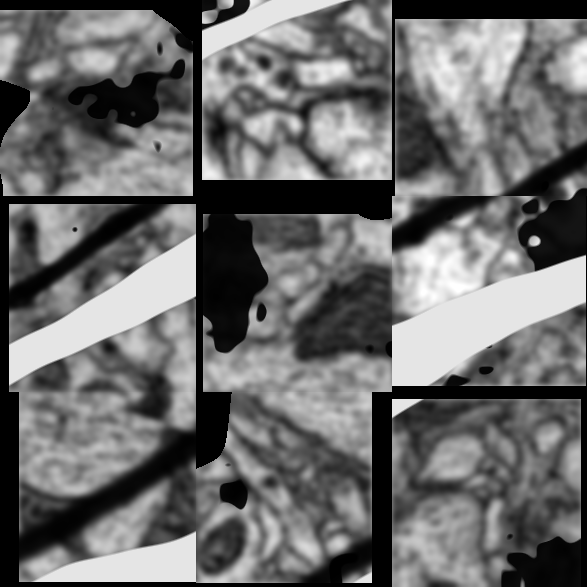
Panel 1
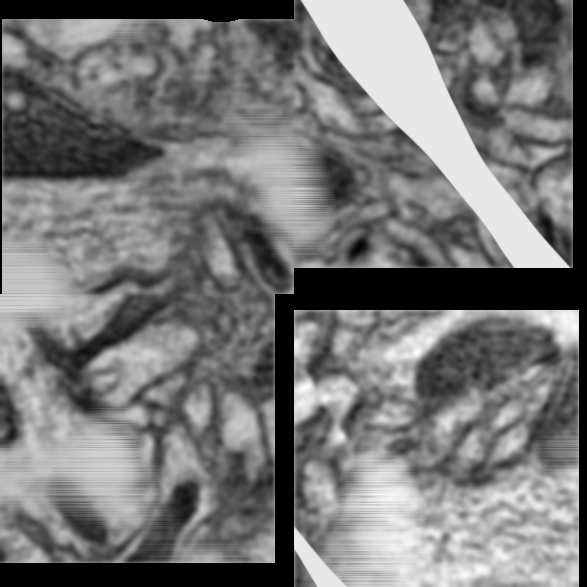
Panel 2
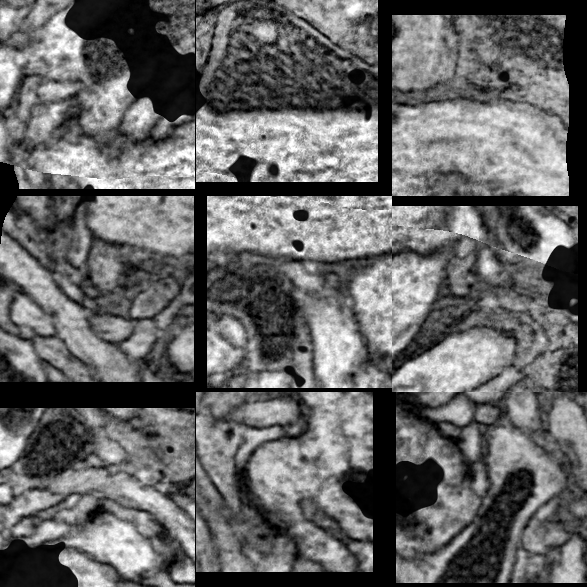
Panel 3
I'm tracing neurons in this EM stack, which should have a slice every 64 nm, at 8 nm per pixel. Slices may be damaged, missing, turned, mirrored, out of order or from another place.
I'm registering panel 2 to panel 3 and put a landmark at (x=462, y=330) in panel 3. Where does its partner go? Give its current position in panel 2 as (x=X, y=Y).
(x=162, y=317)

